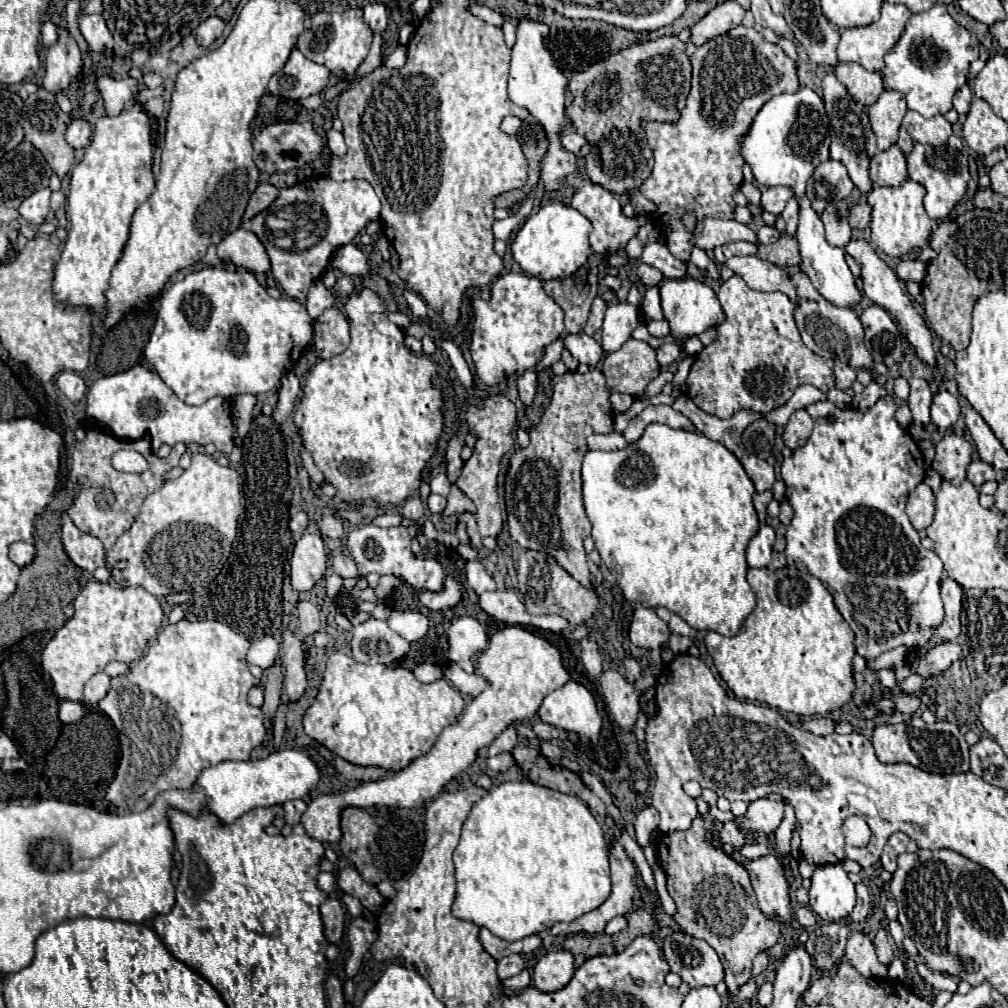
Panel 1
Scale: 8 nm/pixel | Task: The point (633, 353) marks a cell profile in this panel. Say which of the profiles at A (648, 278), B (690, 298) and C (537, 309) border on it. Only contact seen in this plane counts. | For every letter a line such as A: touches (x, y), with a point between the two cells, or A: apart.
A: apart
B: touches (656, 360)
C: apart

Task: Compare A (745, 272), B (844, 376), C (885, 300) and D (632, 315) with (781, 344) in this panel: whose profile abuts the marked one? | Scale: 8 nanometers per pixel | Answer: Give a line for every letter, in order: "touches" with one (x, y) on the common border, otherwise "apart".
A: touches (760, 290)
B: touches (833, 373)
C: apart
D: apart

